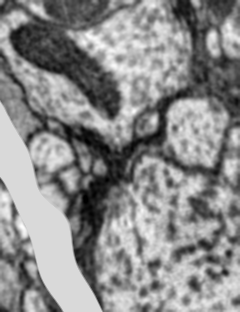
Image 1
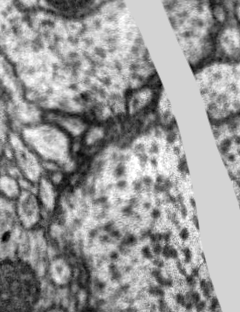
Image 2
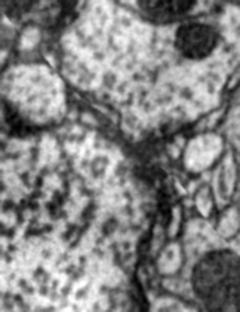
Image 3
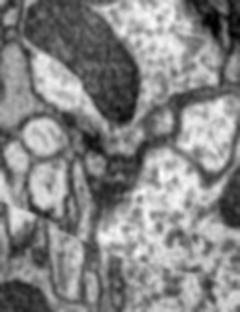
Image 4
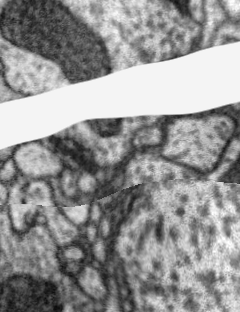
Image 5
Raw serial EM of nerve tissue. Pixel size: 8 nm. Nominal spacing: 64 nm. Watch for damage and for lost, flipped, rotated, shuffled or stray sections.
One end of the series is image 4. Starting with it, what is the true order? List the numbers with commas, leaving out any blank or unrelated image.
4, 5, 1, 3, 2

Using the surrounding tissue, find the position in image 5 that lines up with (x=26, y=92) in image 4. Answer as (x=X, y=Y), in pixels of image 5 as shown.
(x=2, y=82)

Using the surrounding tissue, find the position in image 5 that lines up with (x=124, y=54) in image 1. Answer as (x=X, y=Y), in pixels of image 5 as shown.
(x=104, y=25)

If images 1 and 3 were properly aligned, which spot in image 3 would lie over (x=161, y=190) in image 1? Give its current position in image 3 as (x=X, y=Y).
(x=63, y=160)

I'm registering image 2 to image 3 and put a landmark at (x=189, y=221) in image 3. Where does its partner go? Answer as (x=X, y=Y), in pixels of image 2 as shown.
(x=44, y=234)

